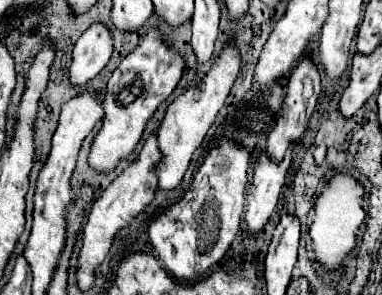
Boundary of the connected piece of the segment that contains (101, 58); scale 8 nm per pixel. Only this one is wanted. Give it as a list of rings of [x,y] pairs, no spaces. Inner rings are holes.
[[[101,23],[91,25],[75,43],[73,59],[69,67],[69,83],[73,87],[83,87],[99,75],[107,65],[113,51],[113,39]]]

